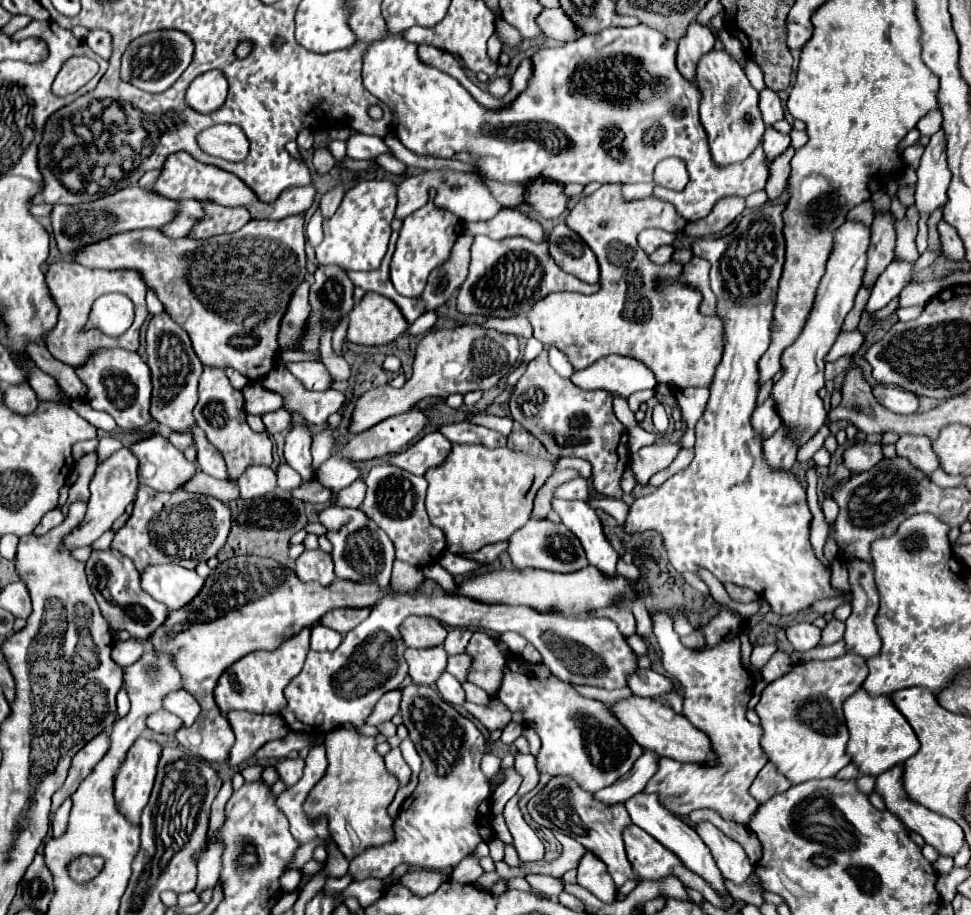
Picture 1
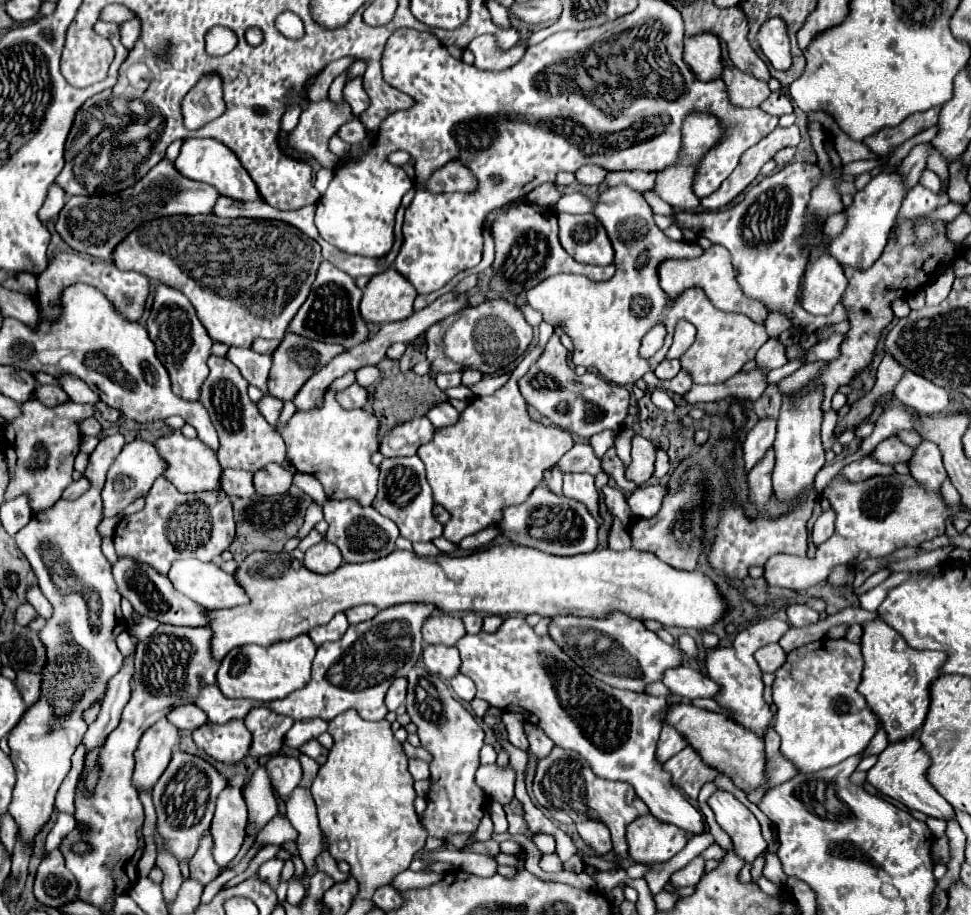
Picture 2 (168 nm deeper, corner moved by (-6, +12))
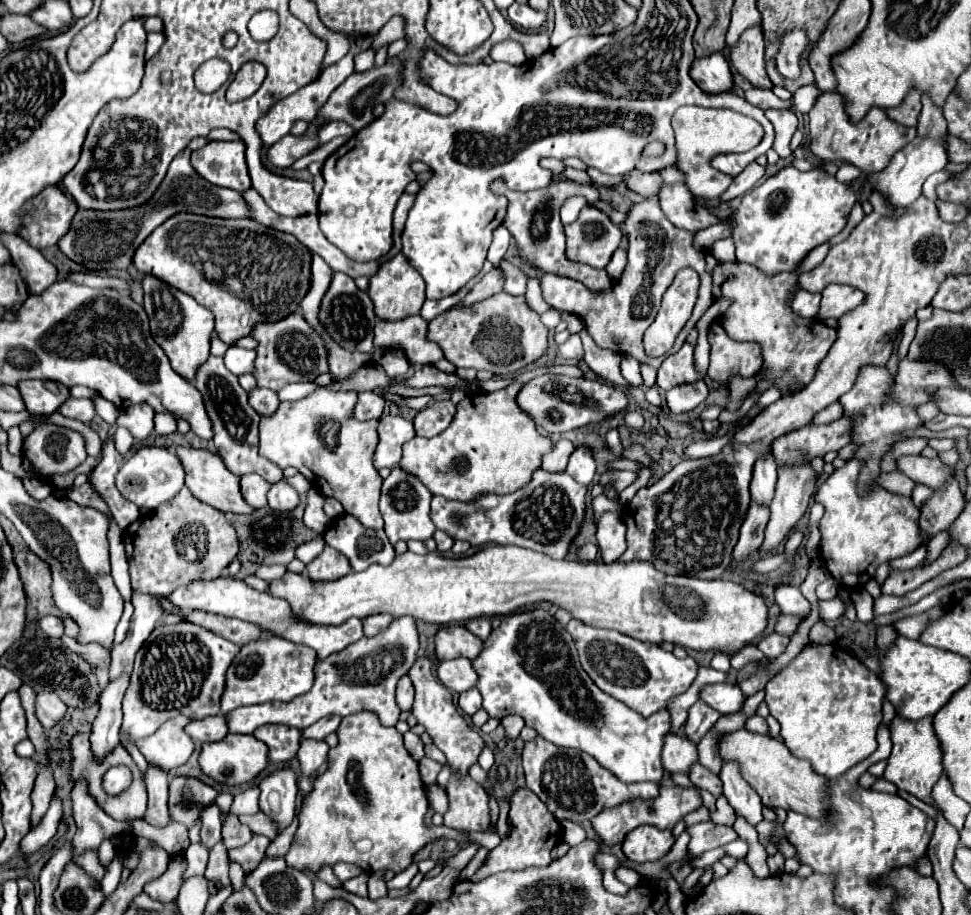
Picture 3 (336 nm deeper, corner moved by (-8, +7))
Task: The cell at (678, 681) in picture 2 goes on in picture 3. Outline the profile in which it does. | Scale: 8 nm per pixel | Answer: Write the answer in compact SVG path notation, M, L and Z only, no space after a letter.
M706 684L700 690L700 700L720 714L734 714L744 704L744 694L736 684Z

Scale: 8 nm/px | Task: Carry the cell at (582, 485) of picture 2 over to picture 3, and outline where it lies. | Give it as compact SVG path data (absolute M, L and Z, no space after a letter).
M580 446L572 452L570 456L570 462L568 462L568 470L566 470L576 482L584 484L584 486L590 486L592 480L594 480L594 474L596 474L596 464L594 464L594 458L590 454L588 448Z

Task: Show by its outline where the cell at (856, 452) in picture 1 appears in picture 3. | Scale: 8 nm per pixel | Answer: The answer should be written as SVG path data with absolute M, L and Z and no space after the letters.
M900 456L896 460L898 472L906 474L916 484L926 484L930 488L942 486L946 478L952 478L952 468L946 470L938 458L924 458L924 456Z

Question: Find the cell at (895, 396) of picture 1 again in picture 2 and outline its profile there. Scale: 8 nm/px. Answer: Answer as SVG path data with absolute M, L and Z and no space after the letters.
M904 373L902 381L894 387L894 395L906 407L912 407L924 415L942 413L950 405L950 395L944 387L938 387L916 373Z

